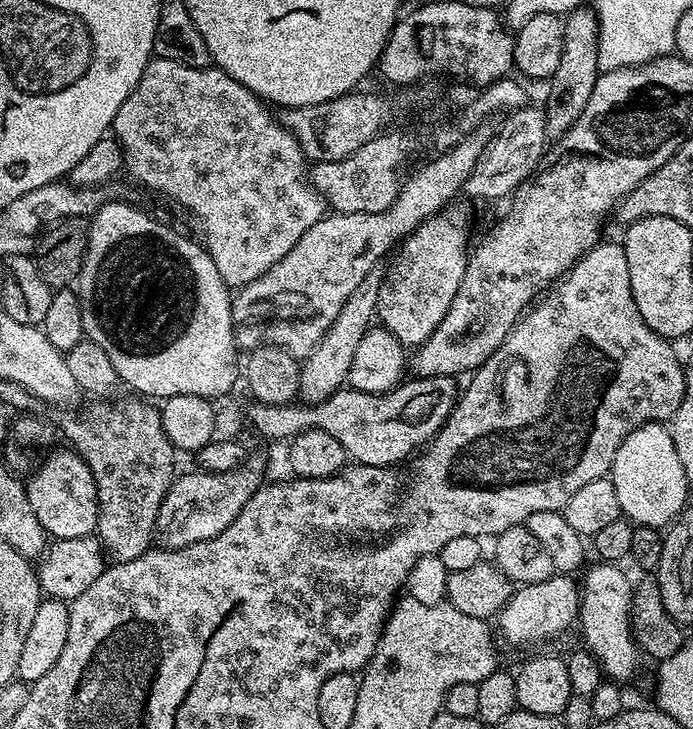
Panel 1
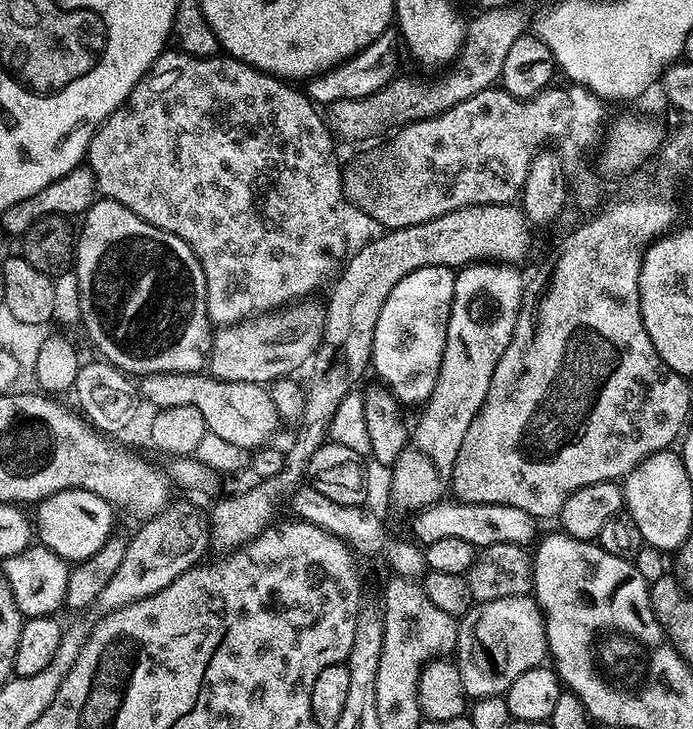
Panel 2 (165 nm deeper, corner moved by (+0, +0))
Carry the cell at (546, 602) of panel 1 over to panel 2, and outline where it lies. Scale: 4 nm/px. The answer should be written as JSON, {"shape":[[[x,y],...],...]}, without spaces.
{"shape":[[[515,596],[473,605],[459,621],[454,649],[464,692],[471,699],[503,695],[515,678],[547,659],[547,645],[544,615],[535,597]]]}

